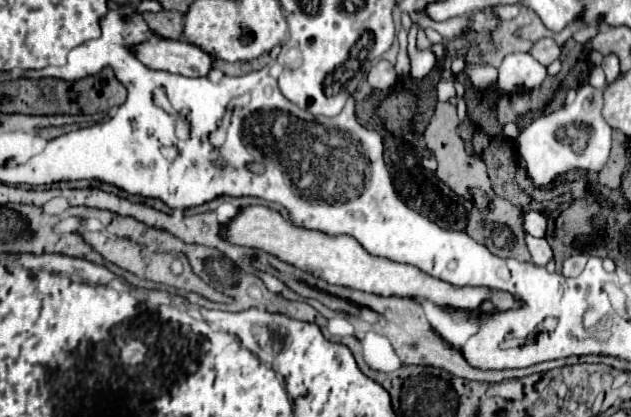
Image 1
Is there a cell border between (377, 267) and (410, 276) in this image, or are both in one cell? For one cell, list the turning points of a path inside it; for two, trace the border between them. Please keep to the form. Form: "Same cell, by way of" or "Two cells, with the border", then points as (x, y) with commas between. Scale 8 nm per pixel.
Same cell, by way of (393, 270)

